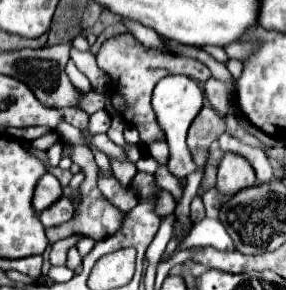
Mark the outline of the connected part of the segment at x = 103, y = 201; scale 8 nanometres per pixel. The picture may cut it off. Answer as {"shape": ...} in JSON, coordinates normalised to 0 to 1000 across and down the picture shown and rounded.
{"shape":[[[304,607],[276,655],[283,655],[276,745],[248,766],[227,766],[220,779],[164,786],[157,800],[164,800],[171,841],[185,841],[213,821],[234,821],[255,800],[311,814],[325,828],[360,828],[423,793],[423,779],[437,766],[437,731],[423,731],[374,683],[360,683],[360,669],[339,641],[339,607],[332,614]]]}

